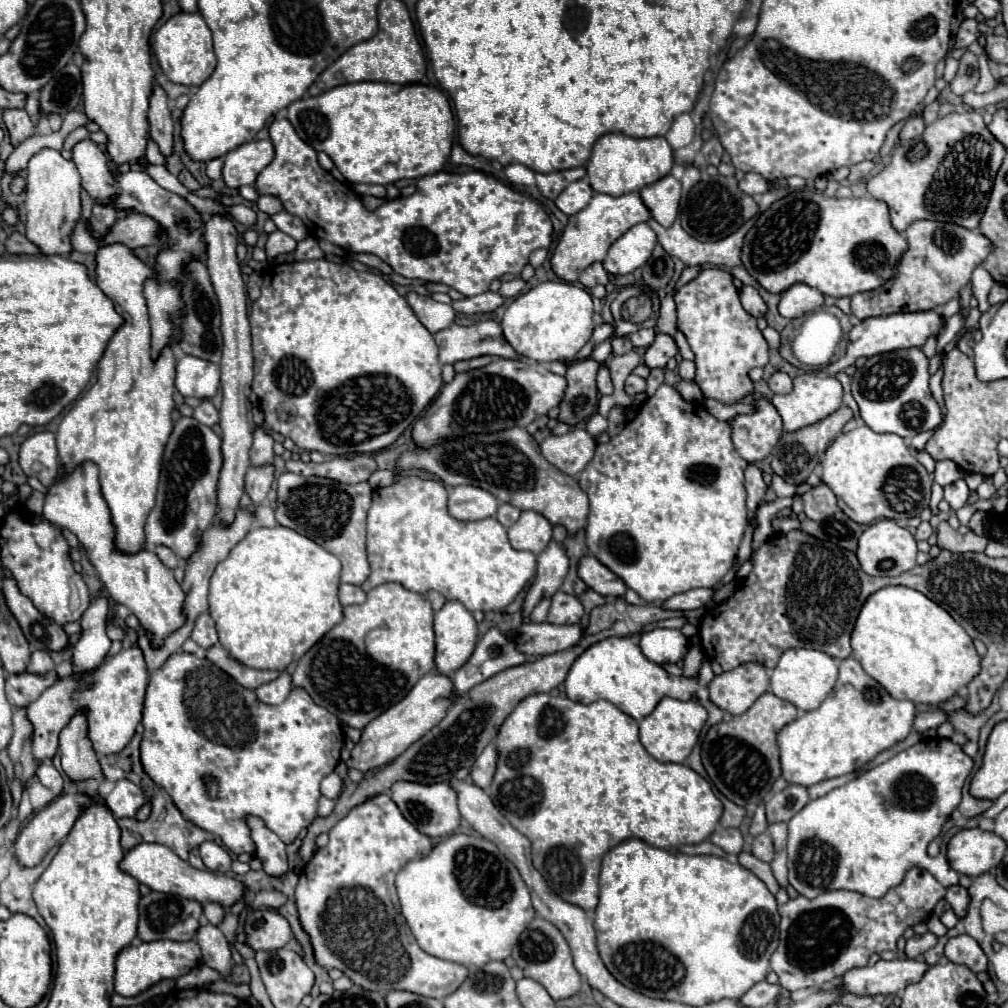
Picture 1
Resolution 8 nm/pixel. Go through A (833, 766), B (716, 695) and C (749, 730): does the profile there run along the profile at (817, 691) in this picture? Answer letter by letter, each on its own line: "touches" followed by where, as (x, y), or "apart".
A: touches (827, 694)
B: touches (769, 680)
C: touches (785, 699)

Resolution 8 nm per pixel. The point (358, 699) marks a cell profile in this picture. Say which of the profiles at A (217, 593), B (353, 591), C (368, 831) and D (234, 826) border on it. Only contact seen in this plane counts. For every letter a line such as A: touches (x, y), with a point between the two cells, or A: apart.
A: touches (322, 637)
B: touches (358, 603)
C: apart
D: touches (320, 704)

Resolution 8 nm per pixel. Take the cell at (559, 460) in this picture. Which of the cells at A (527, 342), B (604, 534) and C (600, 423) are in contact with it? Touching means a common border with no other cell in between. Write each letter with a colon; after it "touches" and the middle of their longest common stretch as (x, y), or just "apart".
A: apart
B: touches (587, 462)
C: touches (587, 432)

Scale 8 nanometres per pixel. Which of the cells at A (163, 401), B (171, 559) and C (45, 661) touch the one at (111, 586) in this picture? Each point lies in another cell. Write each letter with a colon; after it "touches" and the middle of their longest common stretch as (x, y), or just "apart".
A: touches (106, 506)
B: touches (160, 559)
C: apart

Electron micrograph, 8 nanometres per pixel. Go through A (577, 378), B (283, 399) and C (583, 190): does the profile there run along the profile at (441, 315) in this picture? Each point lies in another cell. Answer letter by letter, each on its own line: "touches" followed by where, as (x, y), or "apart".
A: apart
B: touches (417, 316)
C: apart

